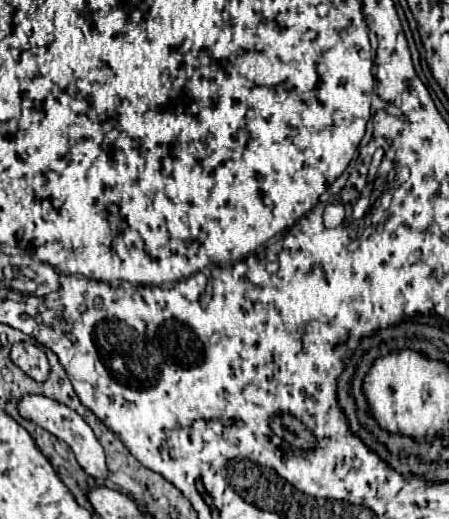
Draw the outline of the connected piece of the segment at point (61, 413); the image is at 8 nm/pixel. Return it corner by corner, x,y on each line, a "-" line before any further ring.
23,395
23,399
19,399
19,403
17,403
17,409
23,419
29,419
31,423
35,423
35,425
47,429
49,433
53,433
55,437
63,439
71,447
71,451
75,453
75,459
77,459
79,467
85,471
85,475
89,475
93,479
107,479
109,477
103,447
97,441
93,429
85,423
85,419
77,411
73,411
67,405
63,405
55,399
49,399
45,395

